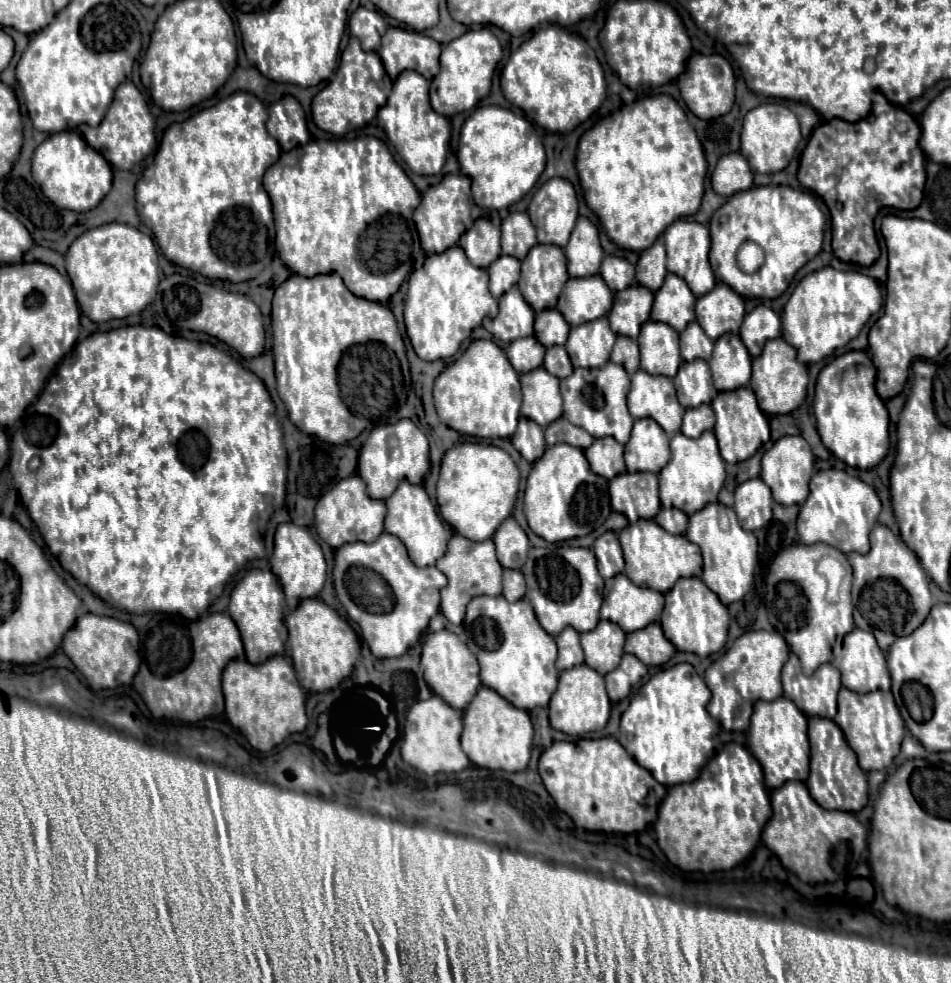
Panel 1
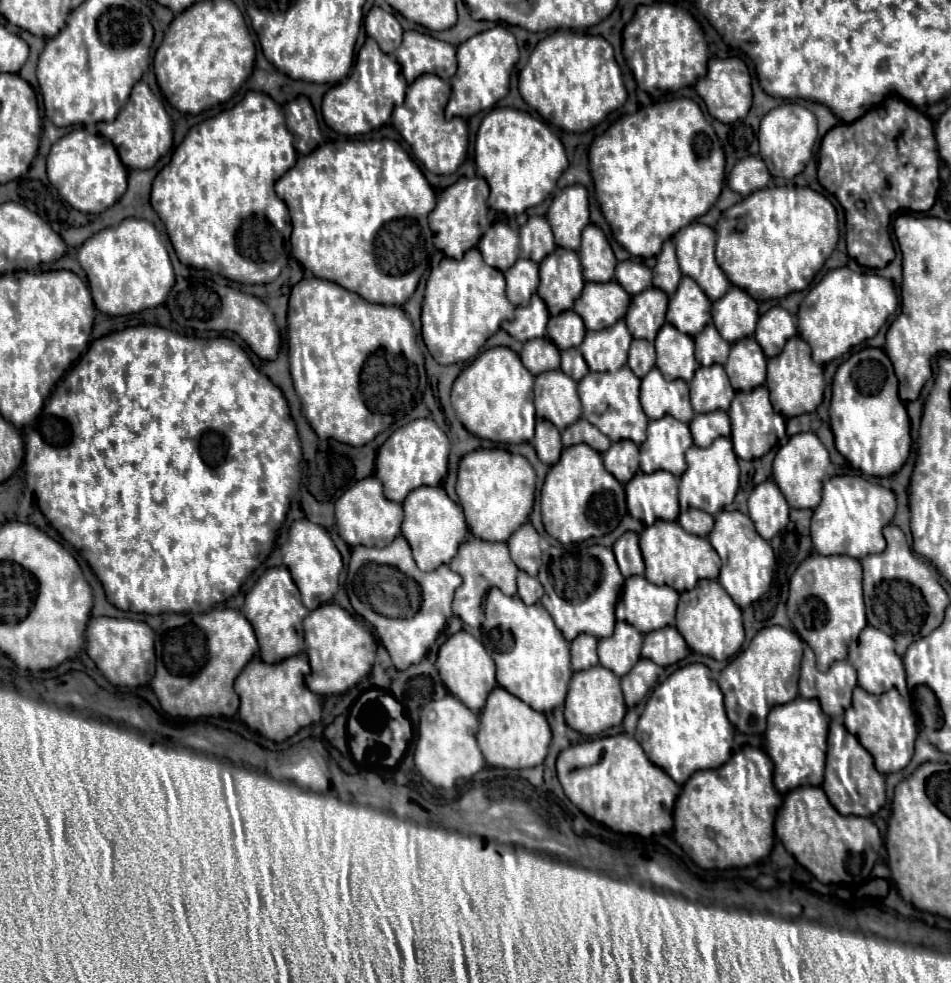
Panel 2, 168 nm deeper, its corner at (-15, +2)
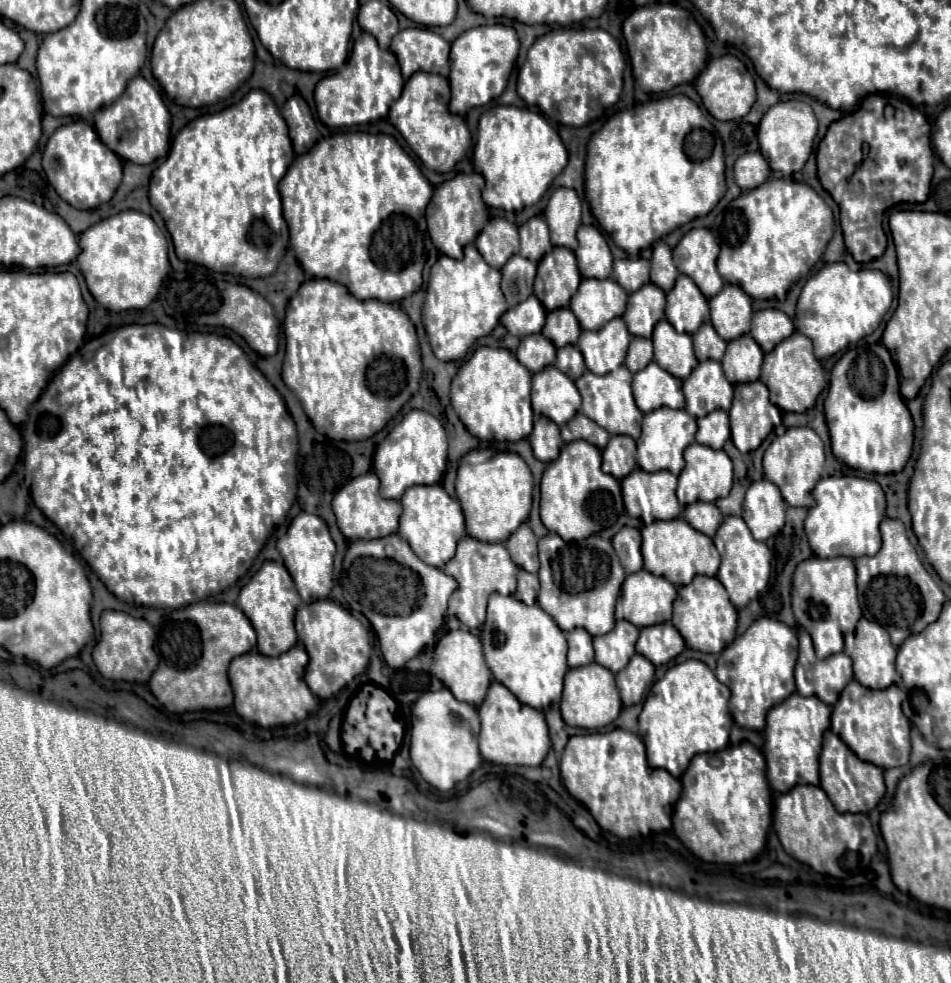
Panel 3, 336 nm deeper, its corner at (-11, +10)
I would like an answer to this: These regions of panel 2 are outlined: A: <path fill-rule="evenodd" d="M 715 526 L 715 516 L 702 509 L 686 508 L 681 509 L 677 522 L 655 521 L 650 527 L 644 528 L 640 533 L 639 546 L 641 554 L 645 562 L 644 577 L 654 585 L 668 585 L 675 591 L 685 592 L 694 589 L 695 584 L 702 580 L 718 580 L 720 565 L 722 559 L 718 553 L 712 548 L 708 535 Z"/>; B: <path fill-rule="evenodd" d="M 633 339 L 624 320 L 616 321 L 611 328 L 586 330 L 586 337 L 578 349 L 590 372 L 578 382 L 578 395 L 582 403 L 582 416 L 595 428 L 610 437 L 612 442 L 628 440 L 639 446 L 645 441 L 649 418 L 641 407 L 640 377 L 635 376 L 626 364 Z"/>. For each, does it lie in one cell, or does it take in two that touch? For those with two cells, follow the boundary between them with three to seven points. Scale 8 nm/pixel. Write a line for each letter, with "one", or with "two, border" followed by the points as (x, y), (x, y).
A: two, border (677, 522), (689, 532), (707, 538)
B: two, border (626, 364), (612, 372), (590, 372)

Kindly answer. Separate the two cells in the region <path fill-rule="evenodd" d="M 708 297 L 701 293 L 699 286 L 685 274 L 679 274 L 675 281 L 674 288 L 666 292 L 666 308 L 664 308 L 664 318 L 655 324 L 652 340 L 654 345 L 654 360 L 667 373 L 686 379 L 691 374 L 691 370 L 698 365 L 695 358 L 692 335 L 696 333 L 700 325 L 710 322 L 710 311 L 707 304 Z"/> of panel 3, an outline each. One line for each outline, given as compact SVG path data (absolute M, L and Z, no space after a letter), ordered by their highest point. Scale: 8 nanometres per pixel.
M679 274L674 288L666 292L664 318L671 322L679 333L693 335L703 323L710 322L708 297L701 293L699 286L685 274Z
M666 318L655 324L652 340L655 362L673 377L686 379L698 365L692 335L677 332Z

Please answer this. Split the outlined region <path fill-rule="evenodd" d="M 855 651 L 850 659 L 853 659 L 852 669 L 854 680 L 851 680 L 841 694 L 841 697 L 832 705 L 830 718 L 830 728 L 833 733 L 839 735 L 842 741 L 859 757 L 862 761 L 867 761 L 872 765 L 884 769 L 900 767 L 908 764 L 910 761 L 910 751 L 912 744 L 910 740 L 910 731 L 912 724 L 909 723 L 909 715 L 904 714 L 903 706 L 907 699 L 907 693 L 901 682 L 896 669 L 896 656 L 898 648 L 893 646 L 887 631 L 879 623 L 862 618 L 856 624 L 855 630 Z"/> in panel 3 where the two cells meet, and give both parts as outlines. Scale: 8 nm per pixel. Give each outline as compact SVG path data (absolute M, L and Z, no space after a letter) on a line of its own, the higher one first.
M862 618L856 624L855 651L850 659L853 659L852 669L854 680L867 689L881 690L891 685L901 685L896 669L896 656L898 648L893 646L887 631L879 623Z
M851 680L841 694L841 697L832 705L830 728L839 735L842 741L862 761L884 769L900 767L910 761L912 744L909 715L904 714L903 706L907 693L901 685L891 685L885 689L874 690L863 687L856 680Z

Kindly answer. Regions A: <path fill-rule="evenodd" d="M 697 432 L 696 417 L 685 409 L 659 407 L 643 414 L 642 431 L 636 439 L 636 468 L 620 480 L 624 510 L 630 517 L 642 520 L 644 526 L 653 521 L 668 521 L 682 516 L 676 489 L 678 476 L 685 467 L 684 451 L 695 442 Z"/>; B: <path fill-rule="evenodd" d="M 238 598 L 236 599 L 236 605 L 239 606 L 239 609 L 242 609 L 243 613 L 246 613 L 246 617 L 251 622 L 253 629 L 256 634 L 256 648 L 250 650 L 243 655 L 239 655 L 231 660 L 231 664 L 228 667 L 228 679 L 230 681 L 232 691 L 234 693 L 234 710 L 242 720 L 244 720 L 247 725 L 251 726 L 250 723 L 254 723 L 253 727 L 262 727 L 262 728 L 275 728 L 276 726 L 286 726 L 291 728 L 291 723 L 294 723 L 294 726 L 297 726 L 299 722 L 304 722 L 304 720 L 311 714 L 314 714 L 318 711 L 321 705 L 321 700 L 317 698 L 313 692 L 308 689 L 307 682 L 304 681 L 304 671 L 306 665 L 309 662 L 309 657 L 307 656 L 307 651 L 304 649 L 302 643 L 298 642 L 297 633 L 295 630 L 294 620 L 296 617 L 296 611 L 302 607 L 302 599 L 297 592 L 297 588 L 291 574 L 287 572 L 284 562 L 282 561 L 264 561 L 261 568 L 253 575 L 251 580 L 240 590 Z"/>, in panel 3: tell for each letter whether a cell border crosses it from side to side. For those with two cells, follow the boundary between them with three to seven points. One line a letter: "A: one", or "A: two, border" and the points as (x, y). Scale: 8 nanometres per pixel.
A: two, border (637, 467), (651, 472), (665, 469), (677, 476)
B: two, border (297, 641), (293, 646), (277, 656), (267, 656), (255, 649)

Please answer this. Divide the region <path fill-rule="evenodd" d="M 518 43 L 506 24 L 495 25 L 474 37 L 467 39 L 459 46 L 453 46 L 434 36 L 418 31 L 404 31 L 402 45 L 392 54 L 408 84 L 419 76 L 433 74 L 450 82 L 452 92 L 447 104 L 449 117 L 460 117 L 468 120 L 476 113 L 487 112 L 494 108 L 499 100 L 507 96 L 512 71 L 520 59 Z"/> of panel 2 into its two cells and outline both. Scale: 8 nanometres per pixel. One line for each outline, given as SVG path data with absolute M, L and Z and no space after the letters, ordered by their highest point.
M506 24L495 25L456 46L457 71L450 80L452 92L447 104L449 117L468 120L476 113L487 112L507 96L512 71L520 59L518 43Z
M414 30L404 31L402 45L392 56L408 84L426 74L450 82L457 71L456 46Z

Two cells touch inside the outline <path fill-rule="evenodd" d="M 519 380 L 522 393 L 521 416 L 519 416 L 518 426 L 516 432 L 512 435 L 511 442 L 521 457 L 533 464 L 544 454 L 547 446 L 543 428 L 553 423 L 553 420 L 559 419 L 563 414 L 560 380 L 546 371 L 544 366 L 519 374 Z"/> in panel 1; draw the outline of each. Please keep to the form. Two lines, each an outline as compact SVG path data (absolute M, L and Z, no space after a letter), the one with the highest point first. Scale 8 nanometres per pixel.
M543 367L519 374L522 403L520 414L546 428L563 414L560 380Z
M519 416L518 426L511 442L521 457L531 464L544 454L547 446L543 427L524 416Z

